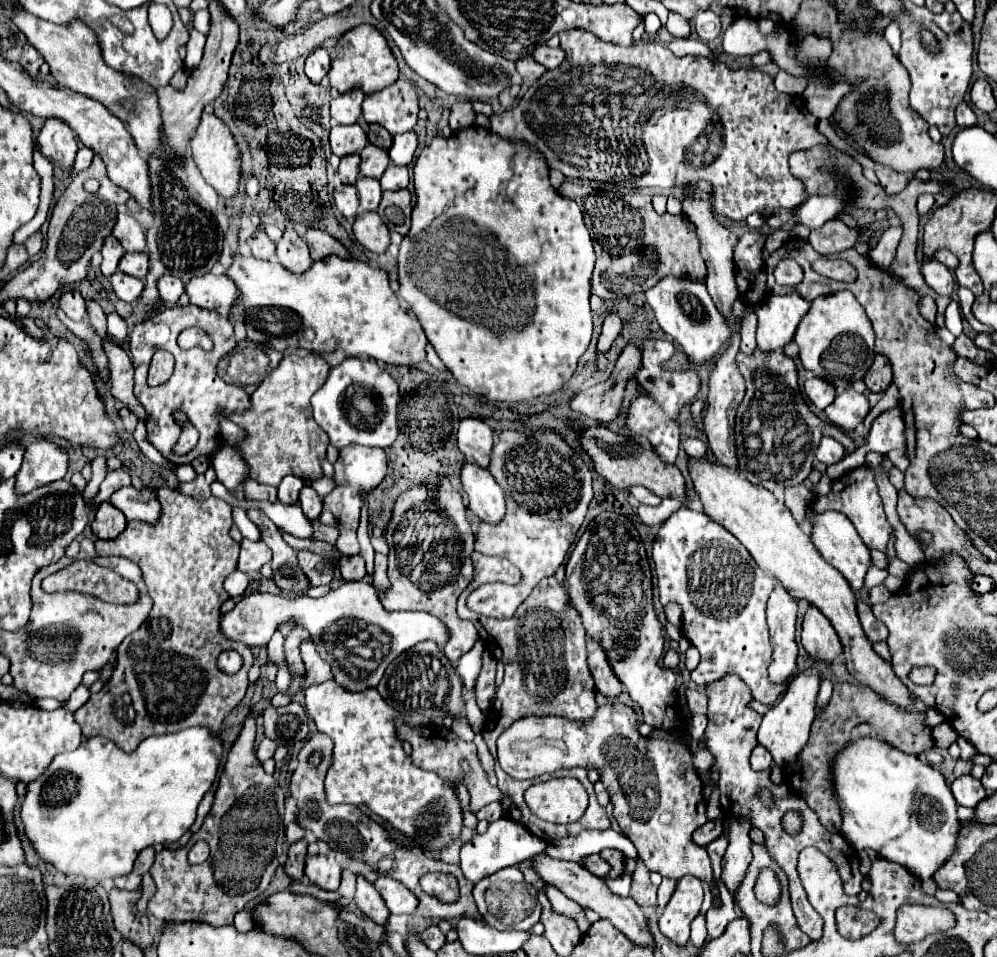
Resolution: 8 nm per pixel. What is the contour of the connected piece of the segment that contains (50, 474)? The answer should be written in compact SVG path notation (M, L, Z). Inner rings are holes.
M49 441L31 443L25 449L23 465L15 477L17 493L31 493L41 485L63 479L67 473L67 455Z

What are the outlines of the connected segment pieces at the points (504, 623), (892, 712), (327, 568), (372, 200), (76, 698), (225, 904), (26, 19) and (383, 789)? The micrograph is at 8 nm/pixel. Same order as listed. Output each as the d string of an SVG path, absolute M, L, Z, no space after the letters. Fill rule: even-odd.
M479 551L471 553L473 561L473 581L459 595L457 615L461 619L469 619L477 623L481 635L491 637L501 649L501 661L505 663L505 679L497 689L497 697L493 709L489 713L483 739L493 751L493 735L501 735L507 725L527 715L559 715L567 719L589 719L593 717L595 703L595 685L593 677L587 669L587 675L581 675L581 663L585 657L585 629L581 619L573 615L573 605L569 605L569 597L565 597L565 587L555 577L545 577L527 601L517 607L517 613L511 619L491 619L481 617L477 613L469 613L465 607L465 599L475 587L484 583L502 582L516 585L521 581L521 573L507 559L487 557Z
M837 683L833 687L833 695L827 711L817 715L817 721L813 721L811 739L807 747L799 753L797 763L785 769L785 779L789 779L789 787L805 797L809 807L815 809L815 813L819 815L819 821L833 833L841 829L841 811L837 809L837 799L833 797L833 777L831 777L833 757L837 757L837 753L851 741L853 729L859 727L861 723L867 723L869 727L873 727L873 731L879 735L881 741L909 755L921 755L923 751L929 751L935 747L935 741L931 735L933 727L925 723L923 713L905 711L899 705L885 701L885 697L873 693L873 689L865 685Z
M299 551L299 565L303 573L309 577L311 585L329 585L333 581L333 563L325 555L317 555L311 551Z
M359 177L357 183L357 193L359 193L359 209L361 211L375 211L379 207L381 201L381 185L377 179L369 179L369 177Z
M79 685L73 693L71 693L71 697L63 703L63 709L69 709L71 713L75 713L87 699L89 699L89 689L87 687L83 687L83 685Z
M251 711L241 727L239 737L227 753L223 773L215 791L215 801L205 817L201 829L189 843L199 839L207 841L211 855L201 865L191 865L185 857L185 847L155 853L151 877L155 879L157 893L149 901L149 913L163 923L177 921L205 921L209 925L231 925L233 915L263 895L275 875L283 843L283 789L273 775L267 775L261 761L255 757L255 721L257 713Z
M19 1L13 3L11 21L25 33L29 43L45 57L45 61L51 67L53 79L61 87L69 87L81 95L87 95L103 103L109 109L109 113L113 113L123 121L125 129L131 133L135 145L143 151L145 157L151 155L173 157L173 153L161 145L161 133L159 133L161 115L159 115L155 89L145 83L145 91L143 91L141 79L125 77L123 73L117 73L111 67L107 67L101 59L97 37L87 25L81 25L81 21L69 21L69 25L57 25L57 23L37 19L31 13L27 13Z
M335 681L313 683L305 689L305 709L309 717L313 717L319 731L327 733L335 741L333 749L333 765L325 777L325 791L329 803L351 803L351 805L367 805L375 815L387 819L401 833L415 837L425 853L439 857L439 851L461 833L463 811L459 807L455 789L447 785L441 777L431 771L423 771L411 763L411 759L403 753L401 741L395 735L393 719L399 715L391 709L377 689L365 689L361 693L353 693L341 689Z

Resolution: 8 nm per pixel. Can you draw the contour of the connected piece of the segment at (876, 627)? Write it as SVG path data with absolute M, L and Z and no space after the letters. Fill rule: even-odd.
M857 601L857 615L859 615L859 621L861 621L861 627L867 635L867 639L871 643L879 643L879 641L885 641L887 639L887 627L875 619L873 611L871 611L871 605L863 603L863 601Z

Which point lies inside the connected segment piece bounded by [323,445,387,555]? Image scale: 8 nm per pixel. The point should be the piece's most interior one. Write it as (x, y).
(358, 467)

